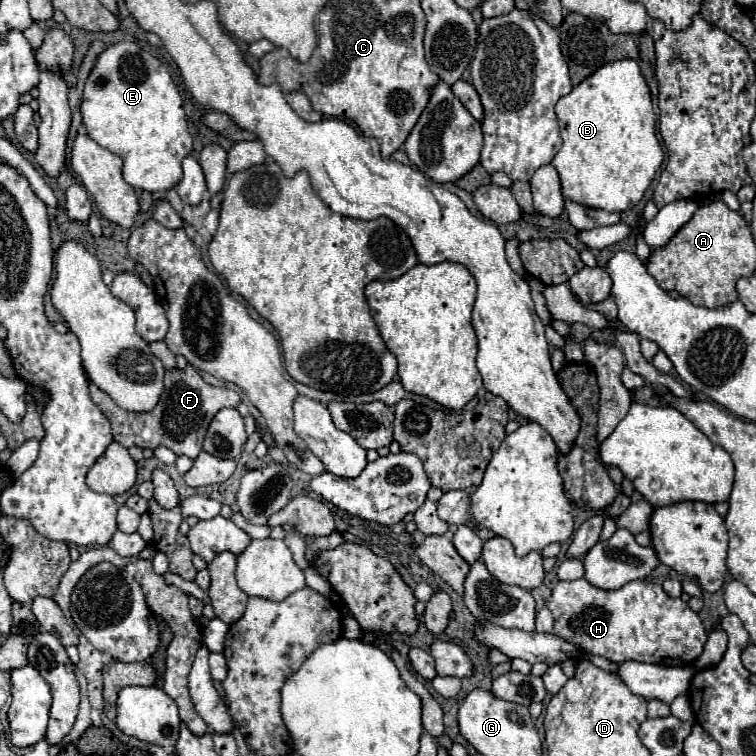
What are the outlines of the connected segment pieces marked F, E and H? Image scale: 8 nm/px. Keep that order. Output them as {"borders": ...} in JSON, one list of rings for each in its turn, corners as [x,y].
{"borders":[[[[190,363],[184,369],[166,369],[164,373],[164,391],[158,401],[158,405],[150,413],[132,413],[122,407],[118,407],[104,391],[100,391],[92,381],[90,381],[90,395],[92,401],[100,407],[100,411],[108,417],[114,441],[124,445],[124,447],[148,447],[154,449],[158,445],[164,445],[172,449],[176,455],[186,455],[190,459],[198,457],[202,451],[202,441],[206,435],[206,429],[212,421],[212,417],[224,409],[224,407],[238,407],[240,405],[240,395],[232,389],[224,387],[212,387],[208,385],[196,367]]],[[[136,43],[106,47],[92,67],[80,103],[86,133],[122,157],[122,177],[144,191],[168,191],[182,179],[182,159],[192,151],[182,97],[168,69]]],[[[586,579],[558,581],[546,607],[554,615],[554,633],[576,643],[584,653],[622,663],[626,659],[656,665],[690,665],[702,653],[706,631],[700,617],[682,601],[668,597],[652,581],[630,581],[622,589],[604,591]]]]}

